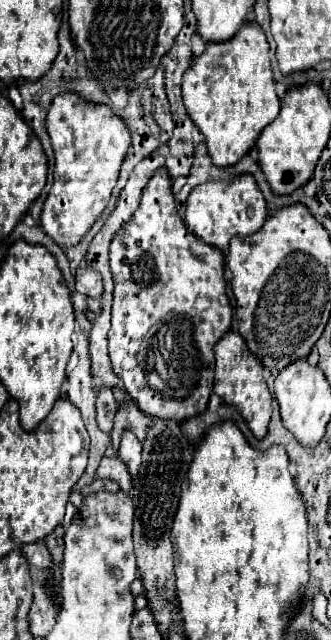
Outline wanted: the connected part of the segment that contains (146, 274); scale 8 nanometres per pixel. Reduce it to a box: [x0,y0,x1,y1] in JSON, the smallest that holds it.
[109,170,233,422]

